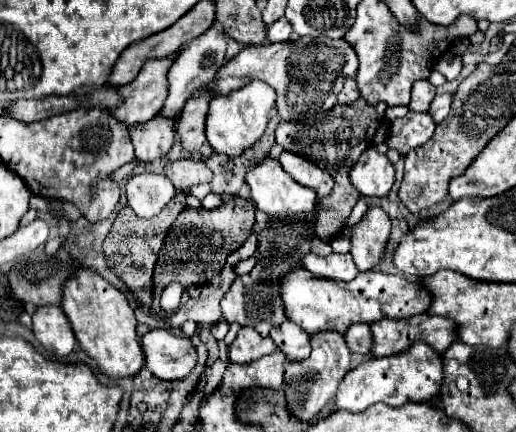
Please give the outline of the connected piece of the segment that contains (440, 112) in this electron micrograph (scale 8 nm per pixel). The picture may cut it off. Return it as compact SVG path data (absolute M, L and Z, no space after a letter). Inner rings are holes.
M437 95L431 103L431 109L429 109L429 115L433 117L435 123L441 123L447 115L449 115L449 107L451 107L451 95Z

